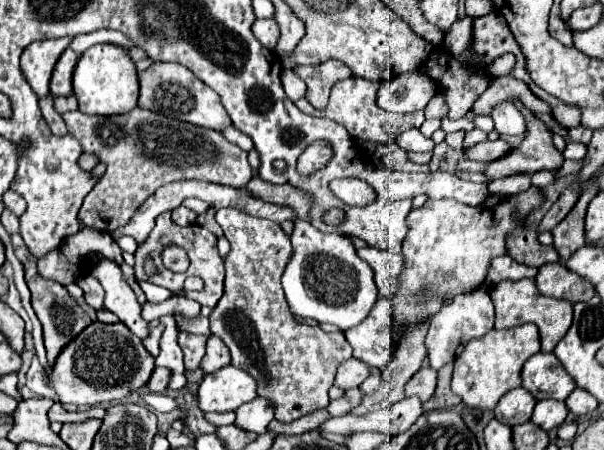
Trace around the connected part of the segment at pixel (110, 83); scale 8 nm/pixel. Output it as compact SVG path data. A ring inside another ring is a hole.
M95 44L81 54L73 74L73 88L79 100L79 112L83 114L95 114L95 116L127 114L137 106L139 96L139 78L135 62L121 46Z

